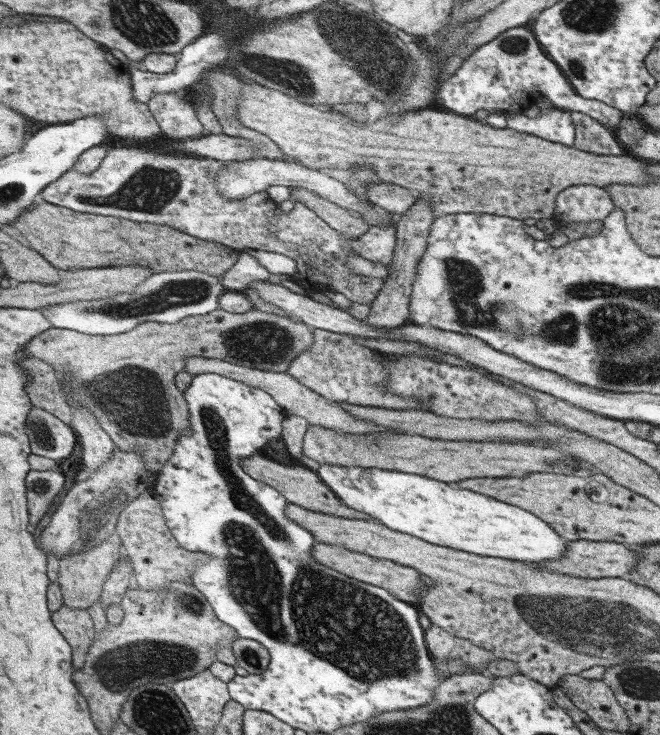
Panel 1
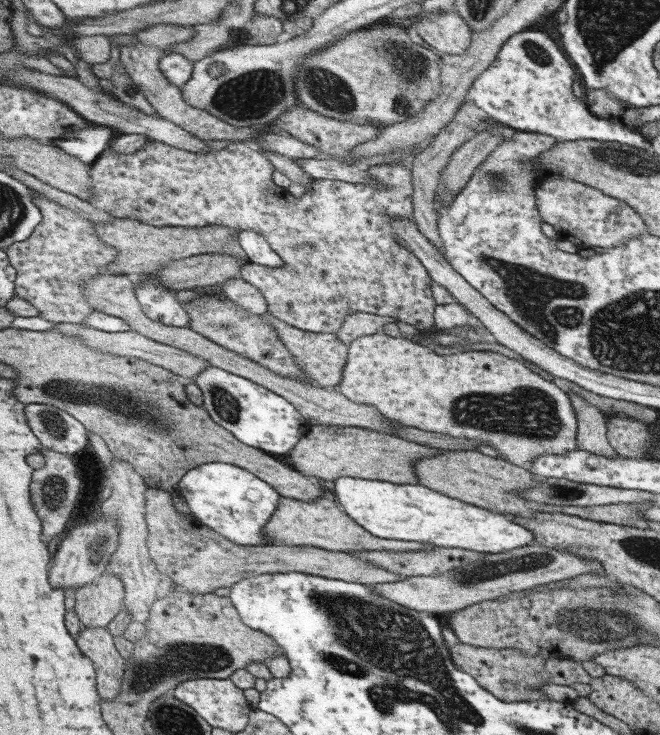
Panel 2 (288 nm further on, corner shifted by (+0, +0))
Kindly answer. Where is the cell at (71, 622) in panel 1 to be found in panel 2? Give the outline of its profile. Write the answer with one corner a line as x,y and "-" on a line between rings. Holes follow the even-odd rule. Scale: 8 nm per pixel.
81,626
77,634
77,642
85,656
93,658
97,666
97,688
101,690
101,696
107,700
113,700
121,694
121,680
127,670
127,658
117,648
115,636
107,628
93,628
93,626

